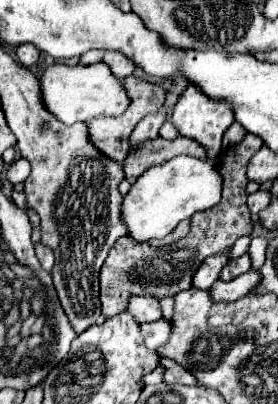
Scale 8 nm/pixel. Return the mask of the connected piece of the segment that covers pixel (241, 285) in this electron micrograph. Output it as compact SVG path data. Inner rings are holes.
M249 270L241 276L237 276L231 282L221 282L217 280L211 290L209 296L215 302L233 302L245 294L249 294L249 288L253 288L253 284L257 284L257 270Z

